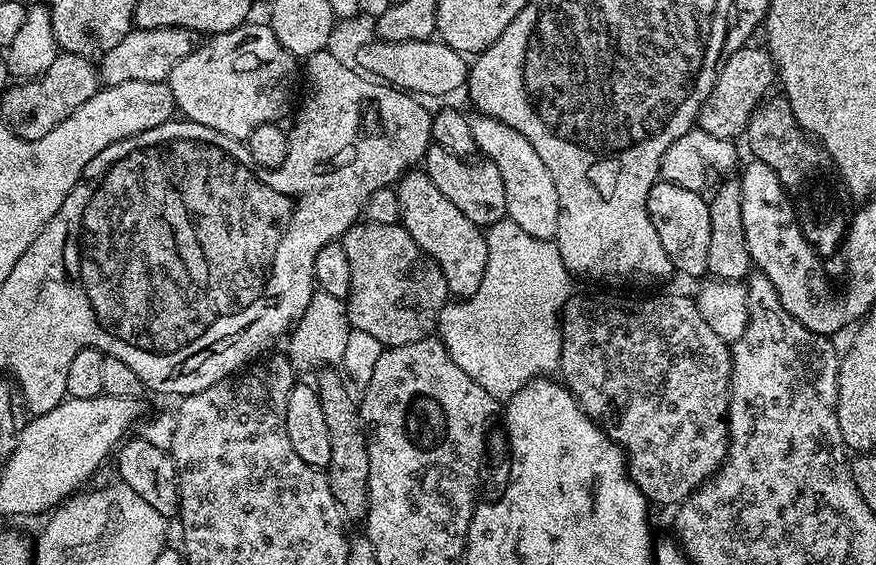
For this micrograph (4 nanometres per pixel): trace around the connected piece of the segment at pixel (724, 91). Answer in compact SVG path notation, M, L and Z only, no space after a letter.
M752 47L739 48L720 65L720 73L714 82L714 90L710 90L706 102L702 102L700 112L696 116L696 124L702 130L706 130L706 134L714 134L714 138L735 141L736 136L743 137L748 131L750 118L764 103L777 83L776 63L773 62L772 55L763 47Z

